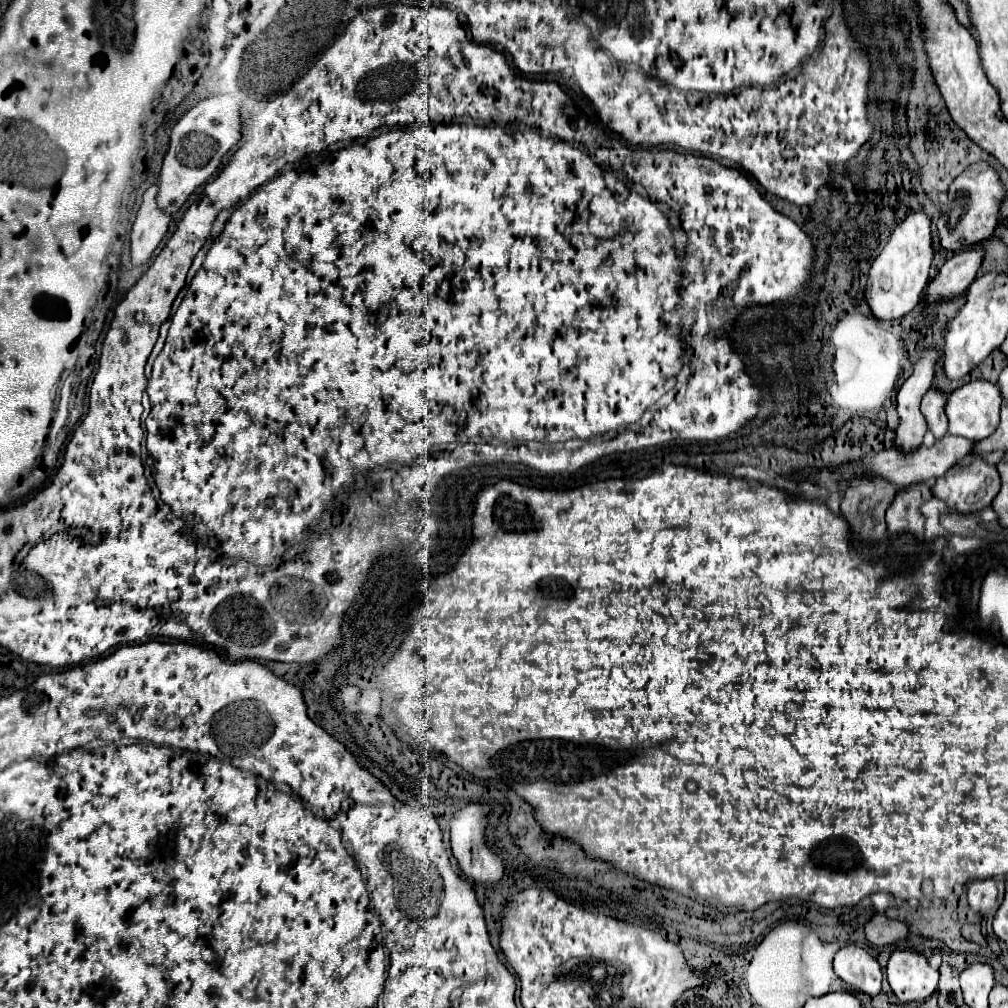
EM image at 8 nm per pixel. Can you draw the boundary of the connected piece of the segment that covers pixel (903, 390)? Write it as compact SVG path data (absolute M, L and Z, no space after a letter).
M925 350L921 360L915 364L915 372L899 388L897 394L899 426L895 430L895 448L903 454L909 454L923 444L927 424L923 420L919 406L921 406L921 398L931 388L935 362L937 362L937 352Z

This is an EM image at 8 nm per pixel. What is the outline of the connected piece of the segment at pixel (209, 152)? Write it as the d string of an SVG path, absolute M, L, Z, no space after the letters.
M211 96L201 100L183 118L173 126L169 136L169 148L163 156L163 166L157 178L157 204L161 212L175 214L189 194L205 184L213 172L219 168L221 158L229 152L241 138L241 120L239 120L239 102L229 96Z

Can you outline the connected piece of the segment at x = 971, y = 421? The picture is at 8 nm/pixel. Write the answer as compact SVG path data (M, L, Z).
M973 380L973 382L967 382L965 386L953 390L945 404L945 414L949 418L949 434L963 436L971 442L989 438L999 424L1001 402L1003 402L1003 398L999 396L999 388L985 380Z

